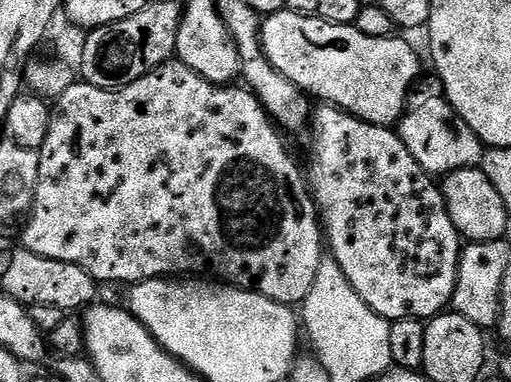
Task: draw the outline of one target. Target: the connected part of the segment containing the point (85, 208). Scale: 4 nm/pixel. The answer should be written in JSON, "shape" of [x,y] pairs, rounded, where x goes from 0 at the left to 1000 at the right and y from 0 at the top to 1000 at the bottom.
{"shape":[[[350,157],[321,162],[311,178],[303,178],[288,199],[264,209],[264,220],[249,220],[231,236],[196,236],[164,209],[145,212],[143,225],[131,230],[131,241],[123,241],[123,251],[110,257],[100,277],[104,291],[100,335],[92,346],[92,366],[80,380],[76,395],[80,427],[76,429],[72,490],[68,492],[68,524],[65,526],[61,558],[47,573],[47,581],[51,579],[49,594],[43,597],[41,615],[37,615],[41,641],[86,675],[115,681],[131,691],[155,691],[155,702],[162,702],[198,743],[205,743],[205,738],[252,738],[250,743],[266,743],[270,738],[284,738],[292,728],[319,728],[325,723],[401,723],[407,720],[401,715],[411,707],[419,717],[419,723],[415,720],[419,730],[431,733],[450,751],[466,759],[497,759],[503,770],[523,775],[523,785],[538,785],[556,801],[573,806],[595,791],[601,764],[609,764],[609,743],[616,743],[616,712],[624,712],[624,691],[632,673],[632,592],[624,579],[624,552],[609,516],[609,500],[601,484],[601,466],[593,453],[591,437],[587,445],[581,437],[579,419],[558,395],[558,372],[548,361],[552,353],[546,348],[534,312],[519,291],[519,280],[511,275],[511,264],[485,233],[470,230],[472,236],[462,236],[460,228],[462,223],[456,220],[425,225],[419,215],[407,215],[403,204],[389,202],[382,186],[366,178],[366,168],[358,168]]]}

